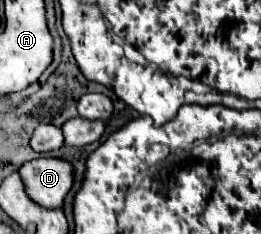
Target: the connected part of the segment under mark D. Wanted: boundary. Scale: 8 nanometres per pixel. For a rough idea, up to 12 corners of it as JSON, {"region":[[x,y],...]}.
{"region":[[38,156],[20,168],[28,196],[62,206],[74,186],[74,166]]}

